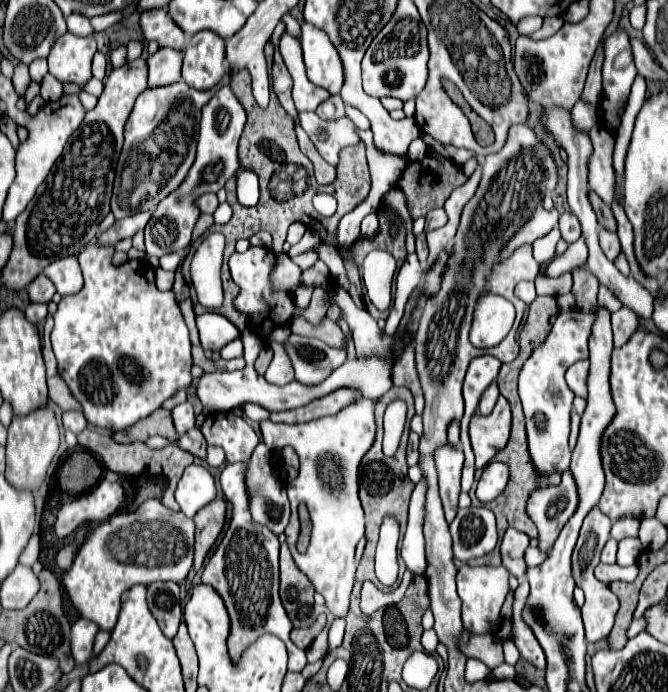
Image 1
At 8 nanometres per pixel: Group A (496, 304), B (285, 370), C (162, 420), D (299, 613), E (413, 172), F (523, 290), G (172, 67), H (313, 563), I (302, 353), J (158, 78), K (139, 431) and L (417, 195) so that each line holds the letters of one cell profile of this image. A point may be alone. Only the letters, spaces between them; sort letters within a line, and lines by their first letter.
A
B
C K
D
E L
F
G J
H
I

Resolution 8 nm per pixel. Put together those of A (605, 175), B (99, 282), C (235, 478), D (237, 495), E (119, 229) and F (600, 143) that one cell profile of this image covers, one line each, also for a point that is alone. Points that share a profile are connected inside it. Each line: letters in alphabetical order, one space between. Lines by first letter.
A F
B
C D
E

